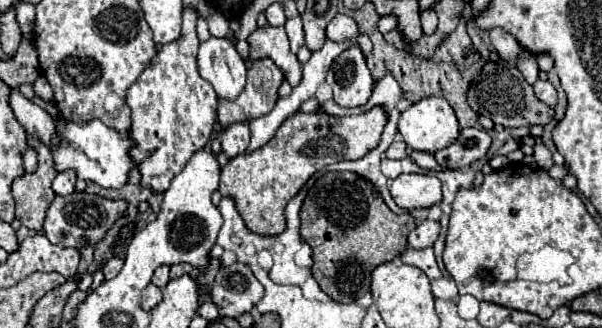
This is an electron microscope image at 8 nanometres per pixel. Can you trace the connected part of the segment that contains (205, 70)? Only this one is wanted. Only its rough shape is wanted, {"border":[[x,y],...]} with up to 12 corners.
{"border":[[219,37],[199,45],[197,67],[221,99],[245,87],[245,63]]}

